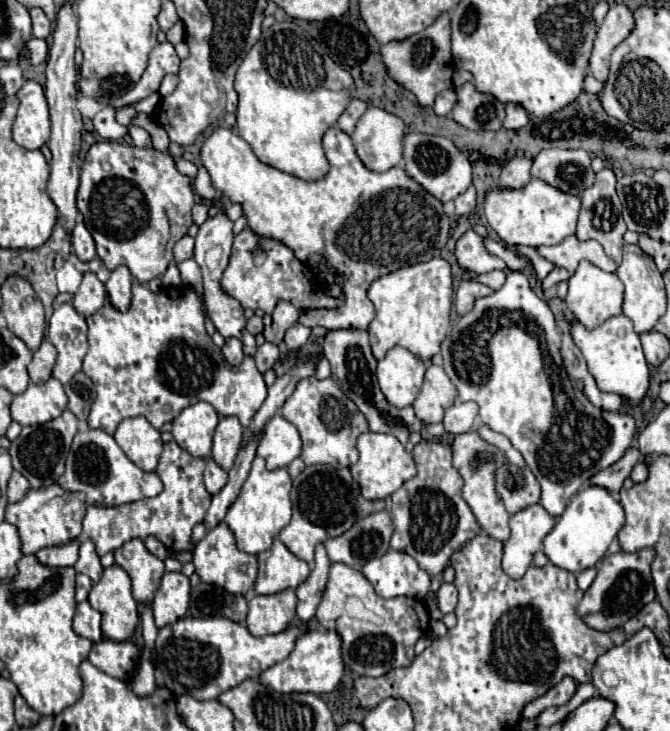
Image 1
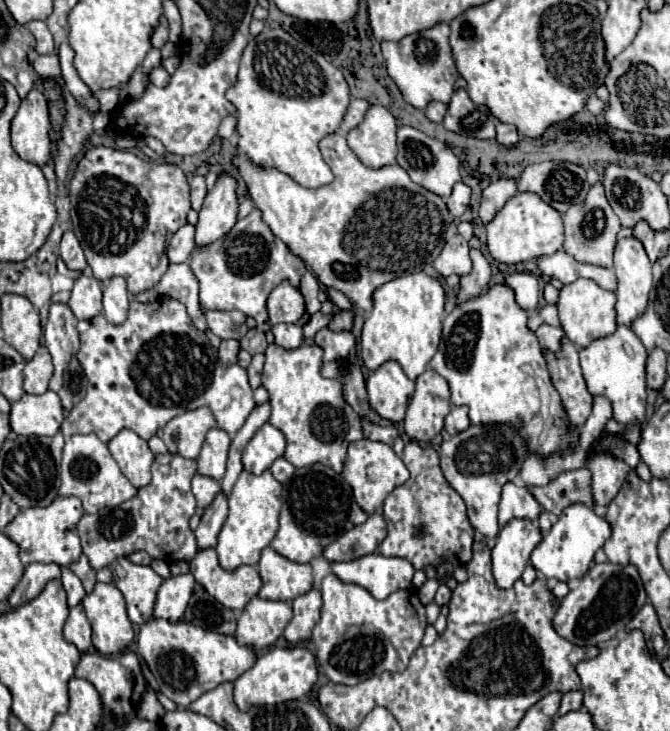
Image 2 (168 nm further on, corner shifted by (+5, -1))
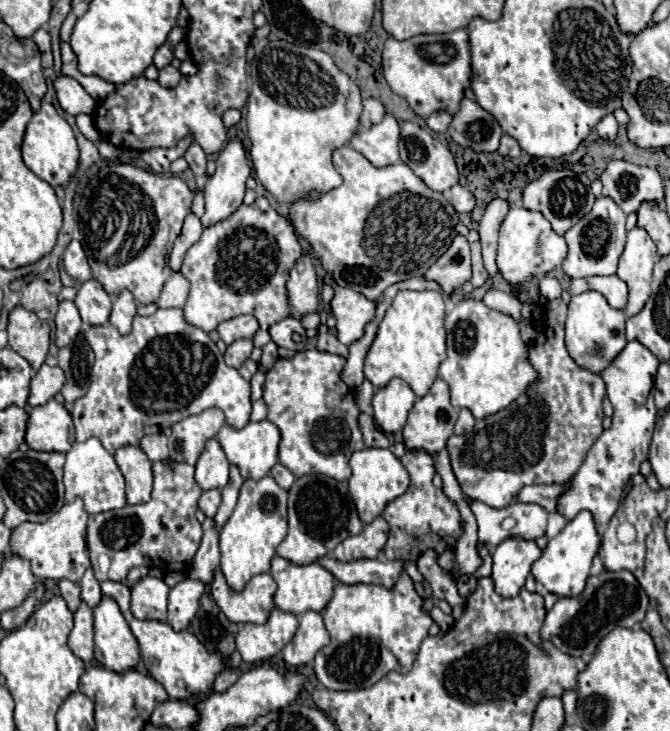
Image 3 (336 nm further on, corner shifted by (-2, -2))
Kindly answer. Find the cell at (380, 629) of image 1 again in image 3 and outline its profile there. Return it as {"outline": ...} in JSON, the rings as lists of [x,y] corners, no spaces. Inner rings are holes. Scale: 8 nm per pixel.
{"outline":[[[406,573],[400,575],[392,591],[380,585],[338,583],[322,617],[330,643],[316,653],[314,673],[316,679],[332,691],[372,687],[390,671],[408,673],[432,625],[432,617],[422,611],[422,597]]]}

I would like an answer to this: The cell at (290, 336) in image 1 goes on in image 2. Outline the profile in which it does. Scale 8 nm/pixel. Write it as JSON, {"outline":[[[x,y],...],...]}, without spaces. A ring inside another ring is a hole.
{"outline":[[[277,324],[271,330],[275,334],[275,344],[285,350],[299,348],[303,342],[303,330],[297,324]]]}

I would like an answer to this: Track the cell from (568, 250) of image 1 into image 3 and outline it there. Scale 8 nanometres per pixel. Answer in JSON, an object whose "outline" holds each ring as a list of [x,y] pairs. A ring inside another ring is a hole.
{"outline":[[[616,275],[572,279],[570,281],[570,293],[572,295],[580,295],[584,291],[600,291],[604,295],[604,299],[608,299],[608,305],[610,307],[616,307],[616,309],[624,309],[626,307],[628,287]]]}

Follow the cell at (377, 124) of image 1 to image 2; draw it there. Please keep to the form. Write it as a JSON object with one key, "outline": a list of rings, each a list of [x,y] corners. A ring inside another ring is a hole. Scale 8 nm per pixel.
{"outline":[[[371,106],[361,126],[347,134],[349,148],[369,168],[383,168],[395,162],[397,124],[393,114],[383,106]]]}

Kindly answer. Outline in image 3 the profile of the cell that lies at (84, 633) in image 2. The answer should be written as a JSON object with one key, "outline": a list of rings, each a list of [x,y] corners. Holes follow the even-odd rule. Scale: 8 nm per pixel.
{"outline":[[[82,601],[74,613],[74,629],[68,637],[68,647],[82,661],[90,661],[94,657],[94,619],[92,609]]]}

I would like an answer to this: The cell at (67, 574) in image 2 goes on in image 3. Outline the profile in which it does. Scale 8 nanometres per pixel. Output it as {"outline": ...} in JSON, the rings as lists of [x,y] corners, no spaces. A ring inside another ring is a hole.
{"outline":[[[64,579],[64,581],[58,583],[58,587],[60,587],[60,597],[66,601],[68,609],[76,611],[78,605],[80,605],[80,587],[78,587],[78,583],[72,583],[72,581]]]}

